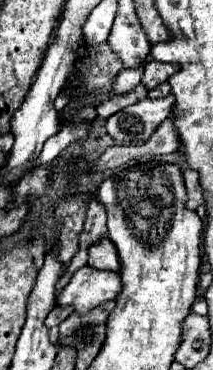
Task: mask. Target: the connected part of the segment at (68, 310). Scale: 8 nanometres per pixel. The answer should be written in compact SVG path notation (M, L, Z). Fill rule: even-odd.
M57 305L57 307L53 307L53 311L47 315L47 319L45 319L45 325L51 329L51 327L57 327L61 321L65 321L69 315L73 313L73 307L61 307L61 305Z

